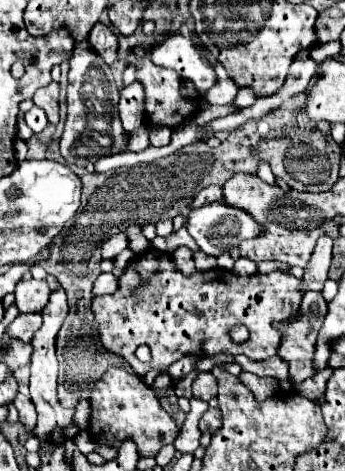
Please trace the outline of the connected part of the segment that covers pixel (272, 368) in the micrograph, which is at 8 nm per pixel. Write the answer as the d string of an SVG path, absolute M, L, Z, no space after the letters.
M238 356L236 364L242 364L242 370L252 372L256 376L272 376L272 378L276 378L280 382L282 390L290 388L290 384L288 384L288 362L284 358L280 358L280 356L273 356L268 360L264 360L264 362L252 362L246 356Z

